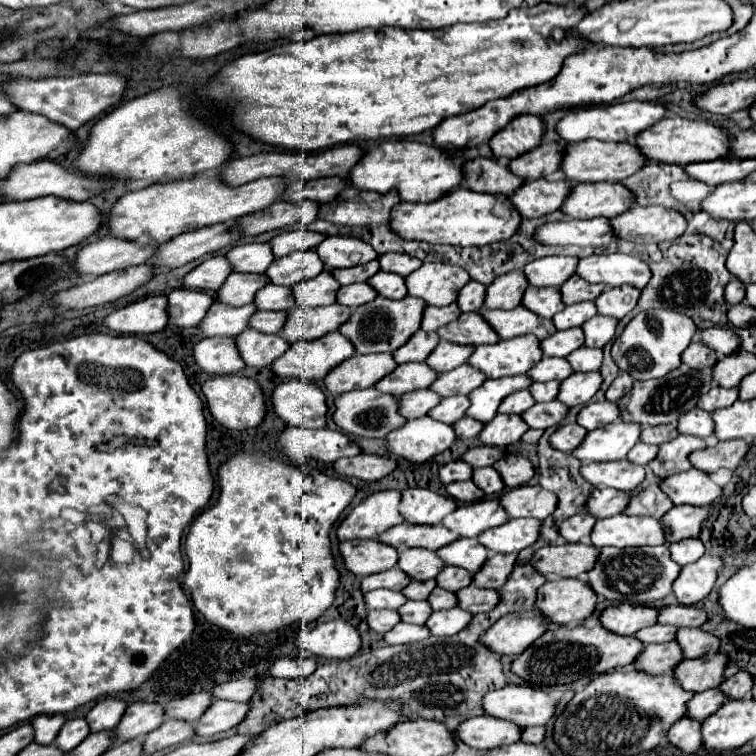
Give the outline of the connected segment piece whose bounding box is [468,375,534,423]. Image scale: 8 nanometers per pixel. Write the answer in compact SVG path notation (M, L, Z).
M514 375L508 379L488 379L484 381L476 391L470 393L470 409L468 415L474 419L480 419L482 423L488 423L498 413L500 403L514 391L530 389L532 377L528 375Z

